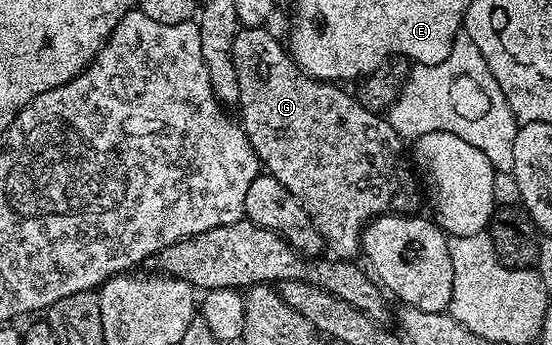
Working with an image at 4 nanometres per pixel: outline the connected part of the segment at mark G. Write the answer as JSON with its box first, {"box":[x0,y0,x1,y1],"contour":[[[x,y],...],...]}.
{"box":[229,26,423,260],"contour":[[[241,26],[237,30],[237,36],[234,38],[233,45],[230,48],[229,56],[233,60],[235,78],[238,79],[238,98],[236,103],[239,107],[241,106],[239,123],[244,128],[245,136],[251,142],[251,146],[255,150],[258,160],[261,161],[264,171],[268,175],[274,176],[279,182],[283,182],[283,186],[287,186],[287,190],[297,199],[299,206],[303,206],[303,210],[307,210],[307,218],[311,218],[315,230],[319,230],[324,247],[326,249],[329,247],[333,251],[330,253],[338,260],[353,260],[361,252],[361,233],[369,221],[374,220],[377,216],[413,214],[420,209],[417,207],[423,204],[423,196],[419,191],[418,177],[407,159],[407,148],[403,143],[403,138],[391,127],[384,115],[371,110],[363,110],[363,106],[359,106],[356,95],[349,93],[348,96],[341,89],[344,87],[338,86],[333,82],[322,82],[301,71],[292,56],[290,56],[288,47],[282,41],[280,44],[268,30],[269,28],[265,26],[258,28]]]}

